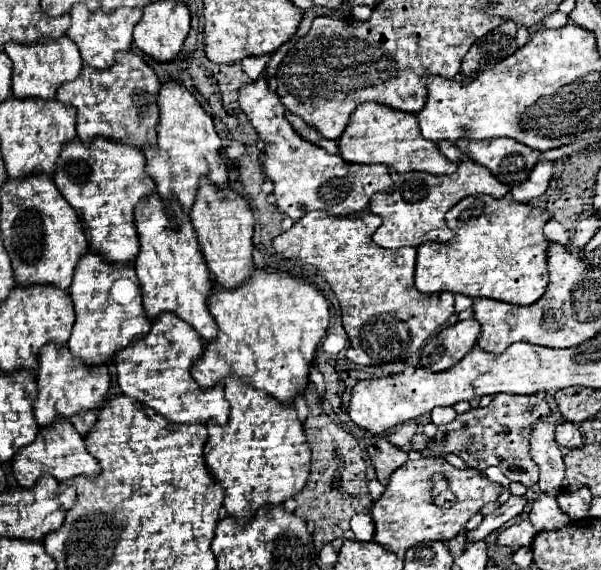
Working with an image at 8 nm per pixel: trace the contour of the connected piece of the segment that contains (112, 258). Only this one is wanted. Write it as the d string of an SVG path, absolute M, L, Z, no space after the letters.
M75 138L61 150L53 182L75 208L93 252L105 256L109 262L135 262L139 236L133 222L133 208L155 190L155 182L145 172L145 156L139 148L107 138L93 138L91 144Z

